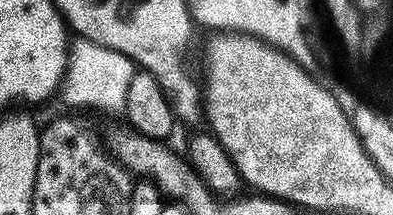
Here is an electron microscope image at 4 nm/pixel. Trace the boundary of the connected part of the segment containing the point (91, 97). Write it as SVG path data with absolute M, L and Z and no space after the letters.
M77 38L70 43L68 49L67 70L60 83L59 96L69 106L93 106L121 114L127 109L129 84L136 72L135 63L124 53Z

